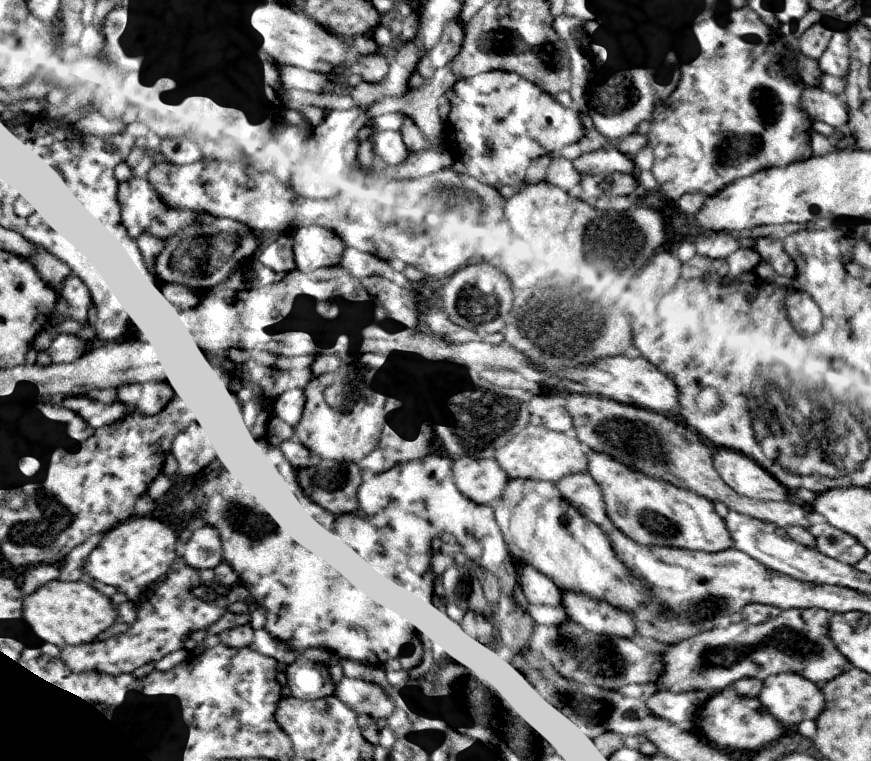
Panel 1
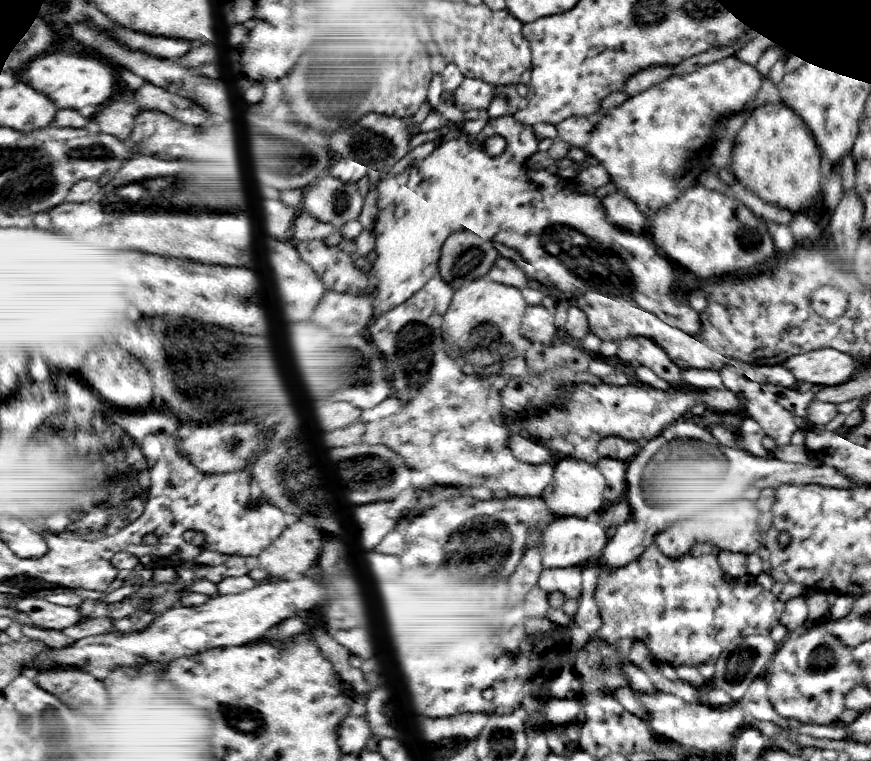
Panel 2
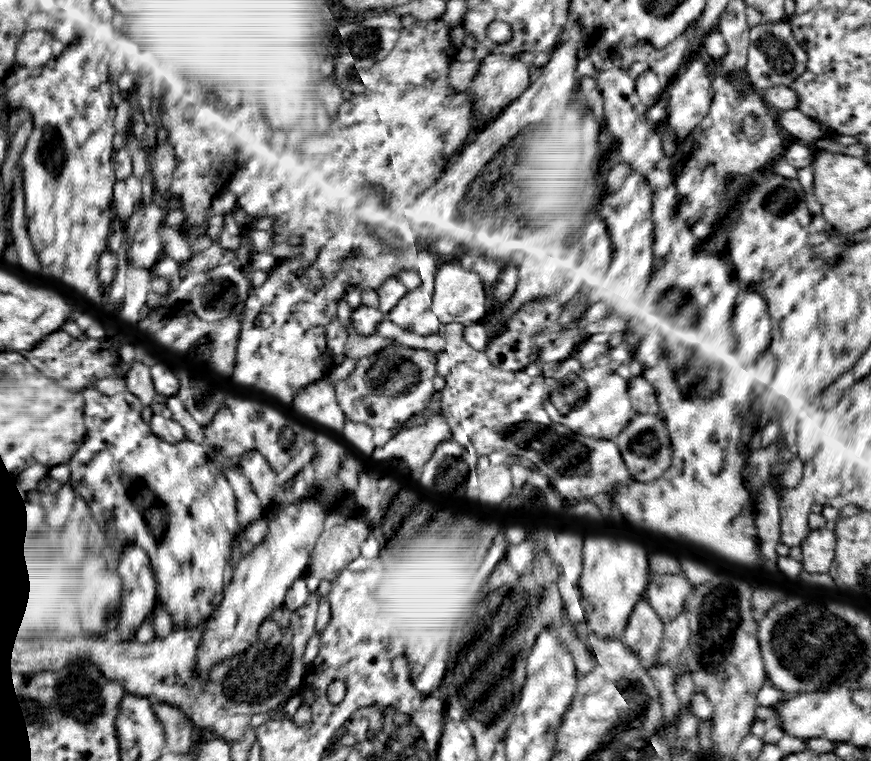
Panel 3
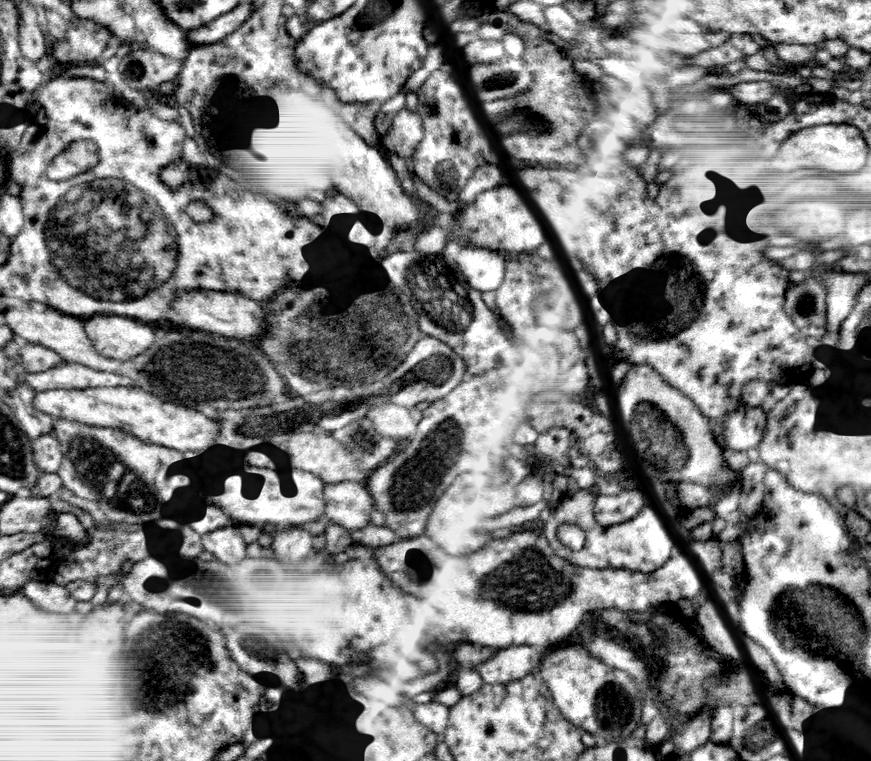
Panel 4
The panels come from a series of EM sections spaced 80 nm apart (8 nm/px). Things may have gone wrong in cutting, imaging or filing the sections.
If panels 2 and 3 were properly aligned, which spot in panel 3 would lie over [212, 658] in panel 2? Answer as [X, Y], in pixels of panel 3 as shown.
[206, 599]

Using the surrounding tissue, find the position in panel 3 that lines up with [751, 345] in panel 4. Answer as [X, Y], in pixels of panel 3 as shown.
[415, 86]

